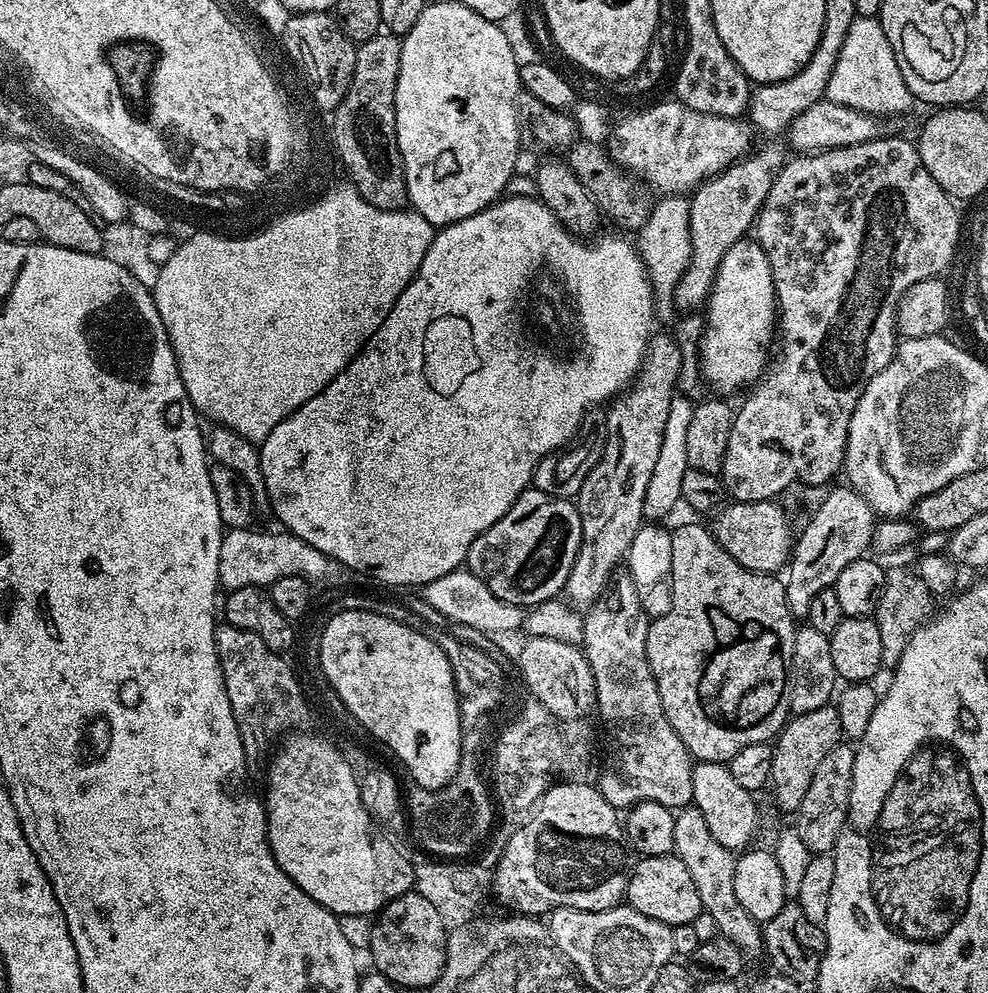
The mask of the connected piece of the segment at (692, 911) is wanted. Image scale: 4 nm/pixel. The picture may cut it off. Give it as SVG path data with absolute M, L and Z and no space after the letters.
M676 854L667 856L645 856L637 859L628 878L627 903L638 914L654 918L669 926L690 924L701 912L698 889L690 872Z

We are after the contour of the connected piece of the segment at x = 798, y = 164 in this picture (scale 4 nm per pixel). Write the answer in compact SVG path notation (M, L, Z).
M891 134L879 140L862 142L845 148L831 148L825 152L796 154L785 163L776 174L760 215L754 225L755 239L760 241L762 250L768 252L770 270L776 283L776 306L778 309L778 340L780 349L771 353L766 364L766 371L754 387L747 393L741 408L735 409L730 430L730 442L726 442L726 458L722 479L727 495L733 501L745 504L759 500L772 500L776 495L787 493L797 483L795 481L804 472L805 485L827 485L827 480L844 467L844 451L850 430L850 418L874 374L886 370L898 347L898 329L896 326L896 308L900 299L914 286L923 280L931 280L941 275L940 271L956 256L956 243L960 240L960 216L956 213L957 205L953 197L948 196L930 178L930 170L922 166L915 143L911 139L899 140Z

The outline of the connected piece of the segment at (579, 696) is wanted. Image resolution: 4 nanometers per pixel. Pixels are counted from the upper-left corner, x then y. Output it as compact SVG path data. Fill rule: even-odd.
M529 637L521 647L522 658L516 663L529 695L553 708L558 718L566 721L582 715L595 703L595 684L592 668L583 649L575 644L554 638Z

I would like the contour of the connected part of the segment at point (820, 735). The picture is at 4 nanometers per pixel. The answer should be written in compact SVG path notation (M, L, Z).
M835 706L810 710L801 716L793 715L781 728L774 740L774 762L772 763L771 791L776 791L776 804L782 811L795 814L802 806L802 798L810 787L810 781L818 765L834 746L841 743L844 731Z

